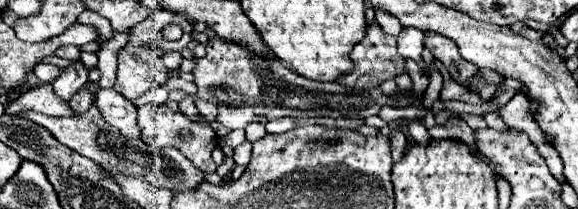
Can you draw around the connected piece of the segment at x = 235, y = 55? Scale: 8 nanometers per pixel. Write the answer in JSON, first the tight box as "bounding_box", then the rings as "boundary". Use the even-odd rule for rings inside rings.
{"bounding_box":[193,37,425,129],"boundary":[[[211,37],[207,43],[207,55],[197,61],[193,73],[193,83],[197,85],[197,95],[209,99],[209,95],[215,97],[219,115],[217,121],[229,129],[245,129],[249,123],[257,121],[257,99],[249,93],[275,93],[277,97],[277,117],[355,117],[365,119],[371,115],[377,115],[381,107],[405,107],[415,105],[415,101],[423,101],[425,93],[399,91],[393,95],[385,95],[379,87],[371,89],[351,89],[341,83],[315,83],[307,81],[305,77],[299,77],[295,71],[287,69],[281,61],[265,59],[263,55],[221,39]],[[229,97],[229,101],[225,101]]]}

